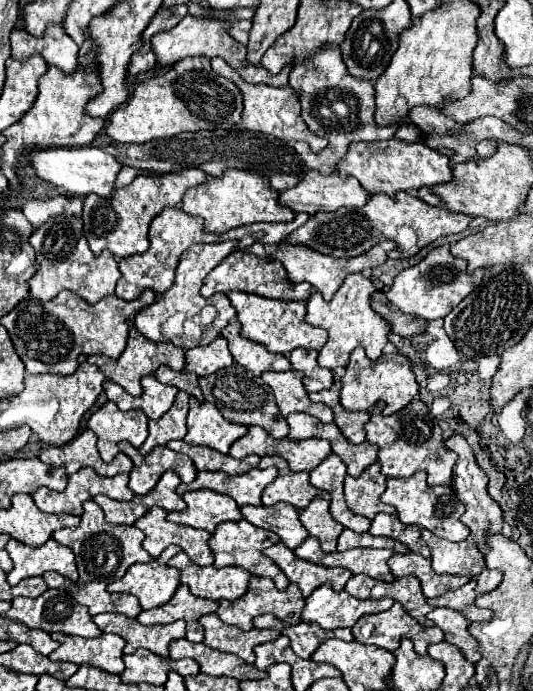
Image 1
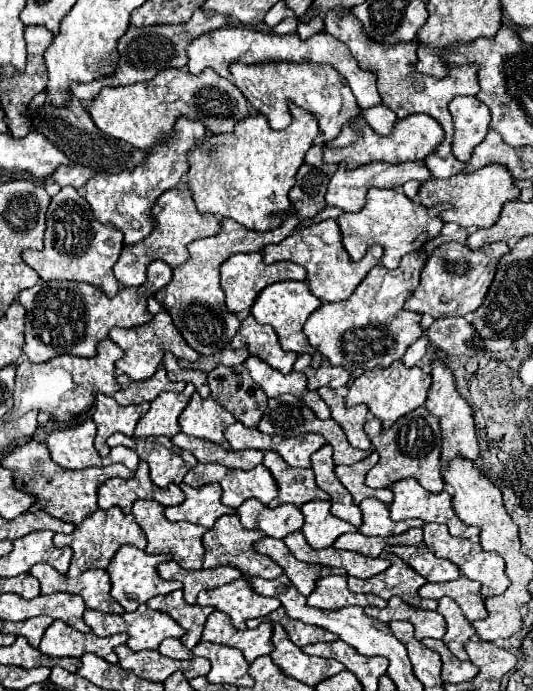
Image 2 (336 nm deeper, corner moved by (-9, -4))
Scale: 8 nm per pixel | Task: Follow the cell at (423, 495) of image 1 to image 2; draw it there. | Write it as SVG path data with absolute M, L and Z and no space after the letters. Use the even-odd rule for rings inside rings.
M413 477L393 483L391 491L395 493L393 503L389 505L393 521L417 517L425 523L447 525L449 533L455 537L471 539L475 535L479 535L479 527L471 527L471 525L465 525L463 521L459 521L459 517L455 515L455 511L451 507L451 497L447 491L429 493Z

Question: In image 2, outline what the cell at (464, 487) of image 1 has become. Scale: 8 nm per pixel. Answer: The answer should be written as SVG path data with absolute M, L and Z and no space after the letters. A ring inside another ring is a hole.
M435 359L431 377L433 377L433 385L429 389L425 407L427 407L427 411L431 415L441 419L441 433L443 433L443 453L441 453L441 457L443 457L443 465L447 465L447 461L451 461L455 457L463 457L463 459L467 459L471 463L477 463L481 453L479 453L475 427L473 427L473 411L467 405L467 401L457 393L453 373L439 359Z

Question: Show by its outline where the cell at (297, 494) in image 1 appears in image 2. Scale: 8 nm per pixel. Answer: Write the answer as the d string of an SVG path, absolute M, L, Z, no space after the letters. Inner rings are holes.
M265 451L263 465L271 471L279 487L279 495L269 503L269 507L279 507L285 503L293 503L301 507L303 503L313 499L329 499L329 495L317 487L313 469L291 467L275 451Z

